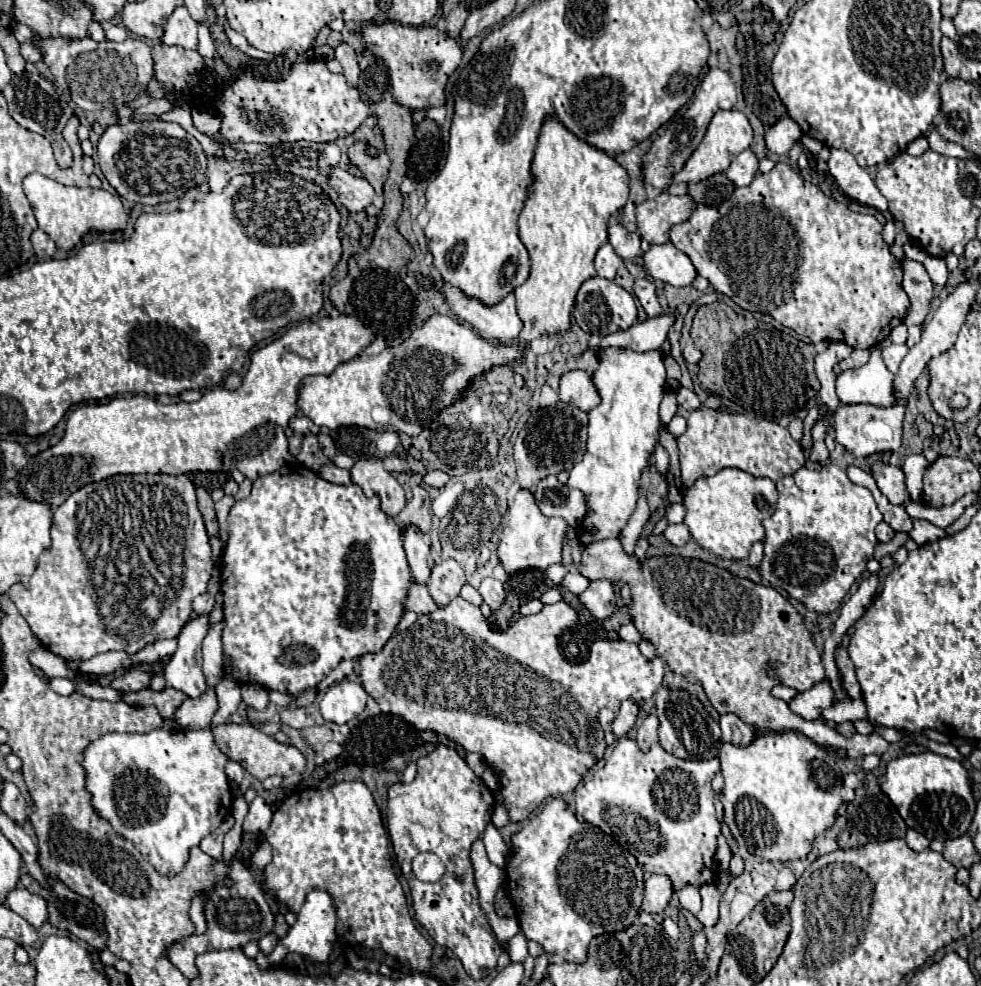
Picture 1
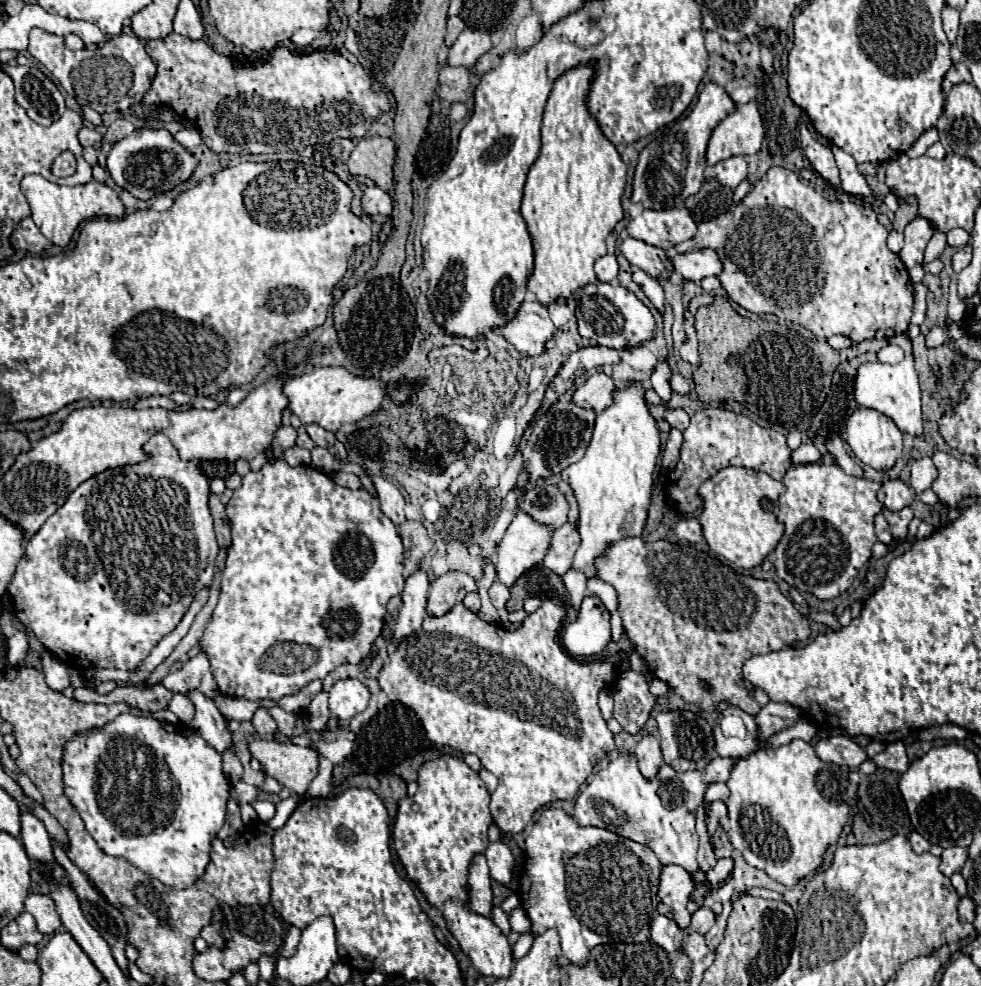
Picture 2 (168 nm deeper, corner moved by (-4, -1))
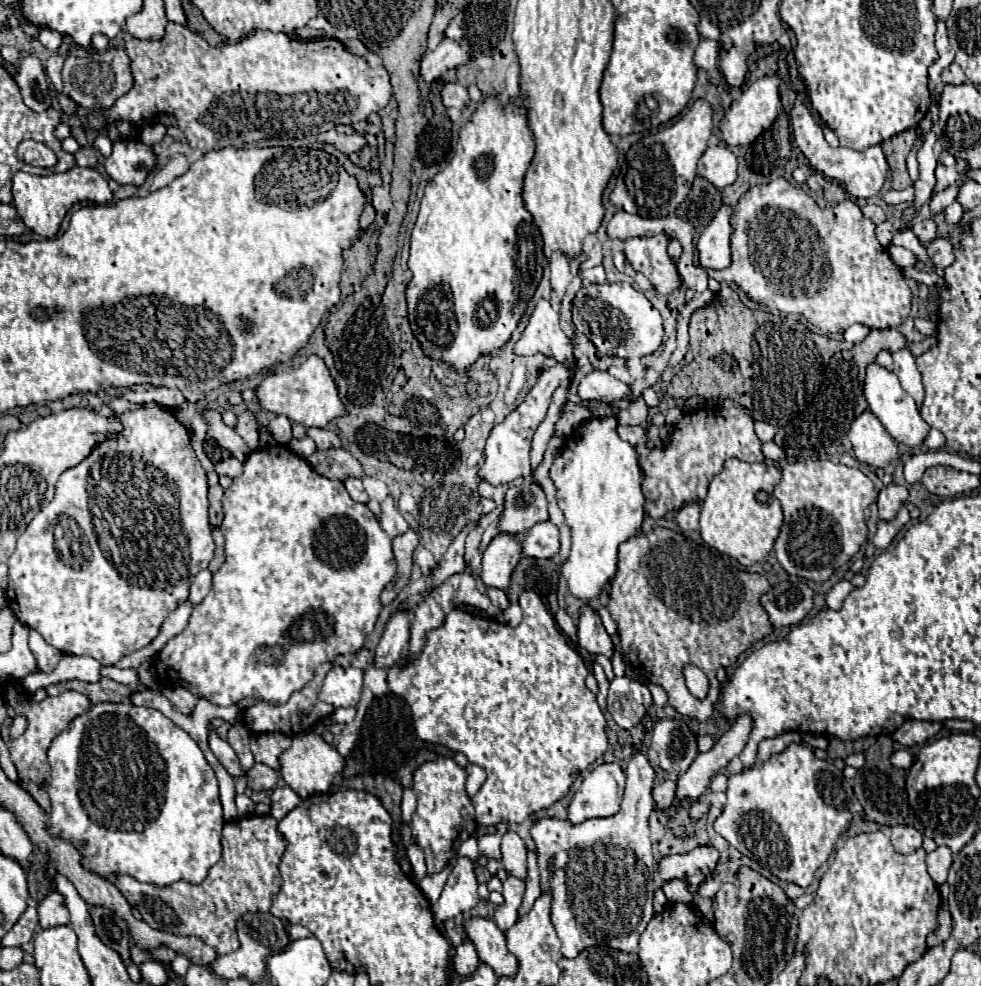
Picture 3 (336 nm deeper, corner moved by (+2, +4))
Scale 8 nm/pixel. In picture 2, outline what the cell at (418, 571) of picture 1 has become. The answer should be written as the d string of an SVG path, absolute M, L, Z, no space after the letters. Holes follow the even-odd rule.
M418 570L406 580L406 588L402 590L402 608L398 614L398 620L394 624L394 636L392 642L398 646L408 634L416 634L420 630L422 620L426 616L426 598L428 598L430 580L428 574Z

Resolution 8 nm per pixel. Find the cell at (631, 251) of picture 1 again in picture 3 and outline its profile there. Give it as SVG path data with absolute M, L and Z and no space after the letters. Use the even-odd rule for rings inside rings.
M658 233L654 237L632 237L624 241L626 259L638 273L646 275L654 289L662 295L668 295L682 285L678 269L668 257L666 247L666 233Z

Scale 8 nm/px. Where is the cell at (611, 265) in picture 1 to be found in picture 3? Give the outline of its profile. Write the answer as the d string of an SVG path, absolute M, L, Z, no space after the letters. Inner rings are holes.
M602 265L582 271L582 277L584 277L586 281L590 281L590 283L606 283L606 273L604 273L604 267L602 267Z

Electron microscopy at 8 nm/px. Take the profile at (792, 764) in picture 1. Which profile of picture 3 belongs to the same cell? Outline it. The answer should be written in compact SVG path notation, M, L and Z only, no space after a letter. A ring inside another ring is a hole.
M790 743L782 753L774 753L762 765L752 765L736 775L728 777L728 801L722 815L714 821L714 831L720 833L742 855L758 861L772 875L782 881L808 887L814 871L830 857L836 839L848 829L852 813L842 789L842 771L826 759L818 759L814 751L804 743Z

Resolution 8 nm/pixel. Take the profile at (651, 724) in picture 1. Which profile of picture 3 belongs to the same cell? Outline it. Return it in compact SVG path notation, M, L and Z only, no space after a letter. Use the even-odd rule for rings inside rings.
M638 749L626 767L626 791L622 801L622 811L614 817L588 819L580 825L572 825L570 821L562 821L556 817L542 817L534 821L530 829L530 837L536 845L534 853L538 857L540 867L540 889L542 893L552 893L552 925L562 943L562 955L574 959L586 947L606 943L618 951L636 953L640 935L646 925L654 917L652 899L656 891L654 883L654 867L656 861L652 857L652 841L650 841L650 817L654 811L652 787L656 781L656 771L648 761L644 749Z

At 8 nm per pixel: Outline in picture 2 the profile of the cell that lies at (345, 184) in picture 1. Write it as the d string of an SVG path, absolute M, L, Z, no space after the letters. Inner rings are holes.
M378 186L366 188L364 196L362 196L362 212L370 214L370 216L376 216L376 214L390 216L392 214L392 198L388 196L388 192L380 190Z

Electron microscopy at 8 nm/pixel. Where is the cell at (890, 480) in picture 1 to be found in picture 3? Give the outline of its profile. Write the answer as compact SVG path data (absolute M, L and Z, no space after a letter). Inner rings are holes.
M890 483L886 485L880 493L878 493L878 513L880 513L880 519L888 521L888 519L894 519L894 515L898 513L898 509L904 505L904 501L908 499L908 489L902 487L902 485L896 485L896 483Z

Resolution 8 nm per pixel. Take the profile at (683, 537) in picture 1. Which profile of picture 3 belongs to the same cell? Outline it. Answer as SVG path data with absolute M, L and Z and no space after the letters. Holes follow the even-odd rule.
M698 503L684 505L676 515L676 523L682 531L698 531L698 519L700 519L700 505Z

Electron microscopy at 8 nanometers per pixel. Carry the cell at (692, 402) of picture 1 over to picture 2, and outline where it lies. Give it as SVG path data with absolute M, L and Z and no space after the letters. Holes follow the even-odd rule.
M678 372L672 374L672 378L670 378L670 386L672 386L672 390L678 392L678 394L688 394L688 392L690 392L690 384L688 384Z

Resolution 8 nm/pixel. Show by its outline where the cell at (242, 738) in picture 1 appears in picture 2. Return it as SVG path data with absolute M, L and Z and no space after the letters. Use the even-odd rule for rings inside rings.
M254 740L250 742L250 752L260 760L264 774L300 796L304 796L318 774L320 760L314 748L280 744L276 740Z

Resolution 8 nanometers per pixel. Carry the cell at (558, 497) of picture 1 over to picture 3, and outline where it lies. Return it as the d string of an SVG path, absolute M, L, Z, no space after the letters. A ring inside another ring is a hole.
M524 481L524 485L508 489L498 529L502 533L522 533L548 519L548 501L542 487Z

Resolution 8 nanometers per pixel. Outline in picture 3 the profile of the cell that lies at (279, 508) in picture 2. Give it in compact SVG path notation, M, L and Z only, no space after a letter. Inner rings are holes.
M274 445L268 449L252 451L248 455L248 459L244 461L242 475L236 477L232 481L232 485L224 491L222 505L224 505L224 521L222 521L220 531L226 539L226 543L224 543L226 561L220 567L220 571L214 575L210 593L204 597L204 601L200 605L194 607L186 629L180 635L176 635L158 653L158 659L154 661L154 667L158 671L158 683L162 683L166 687L190 689L196 697L206 697L220 707L236 705L246 697L258 697L258 699L270 701L270 703L286 703L294 691L302 689L314 677L314 669L318 665L332 661L338 655L354 655L358 649L362 649L366 635L370 635L374 631L374 623L382 609L382 603L378 597L380 597L382 589L390 583L390 579L394 579L394 575L396 575L392 539L380 527L380 521L374 517L374 513L364 503L354 501L346 493L342 481L332 481L328 477L318 475L302 457L290 453L286 445Z

